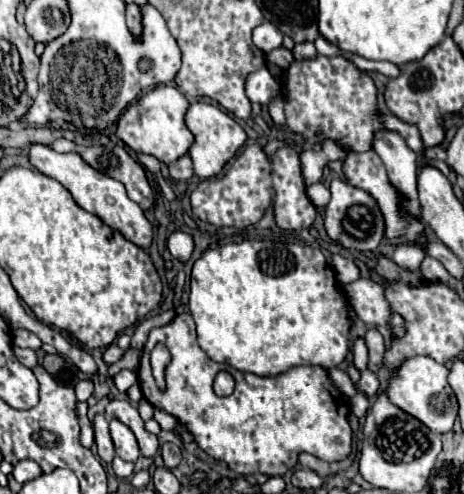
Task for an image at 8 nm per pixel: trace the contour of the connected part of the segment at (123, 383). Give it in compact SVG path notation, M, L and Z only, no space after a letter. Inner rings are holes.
M122 370L120 374L116 374L114 376L114 384L116 384L116 388L120 390L120 392L126 392L130 386L134 386L138 382L138 378L136 378L136 372L132 372L132 370Z

